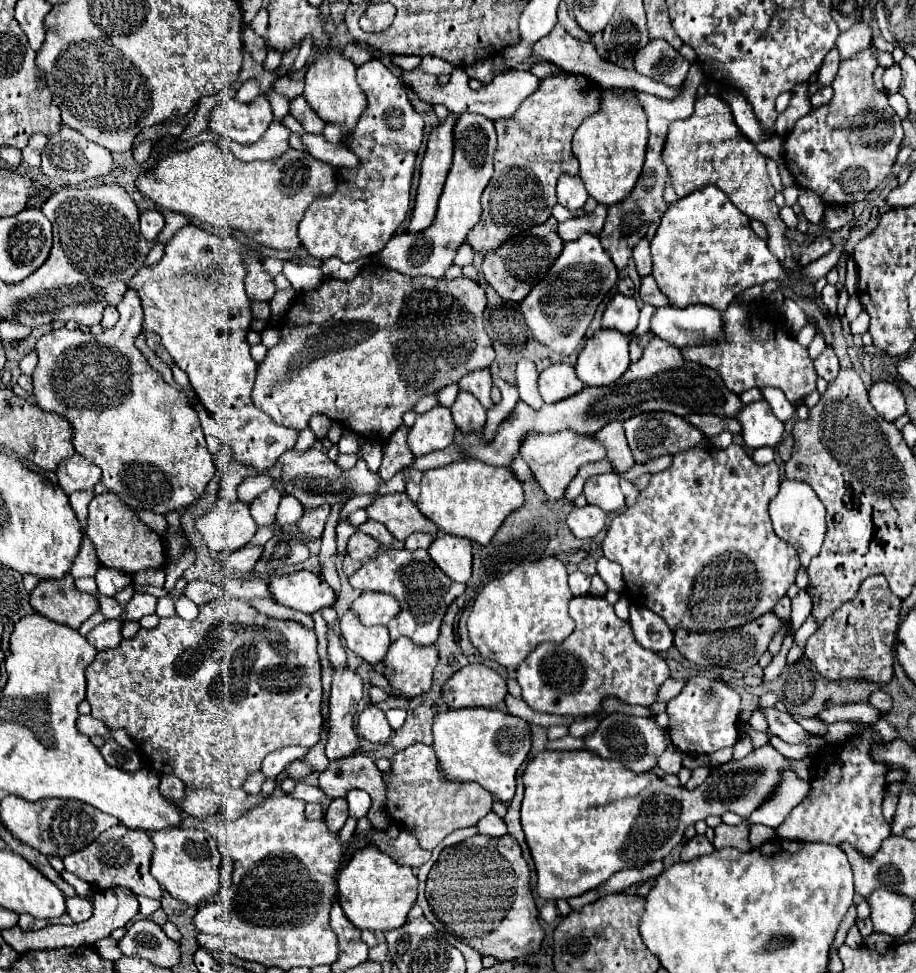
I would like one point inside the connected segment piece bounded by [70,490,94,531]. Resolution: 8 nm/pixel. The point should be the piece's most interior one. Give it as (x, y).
(79, 500)

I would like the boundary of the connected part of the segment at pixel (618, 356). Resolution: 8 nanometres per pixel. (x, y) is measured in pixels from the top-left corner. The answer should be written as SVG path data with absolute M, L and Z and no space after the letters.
M600 328L582 348L576 374L586 386L608 386L614 384L628 366L628 338L618 330Z

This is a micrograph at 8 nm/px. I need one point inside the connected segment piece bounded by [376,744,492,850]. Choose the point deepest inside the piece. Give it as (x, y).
(419, 797)

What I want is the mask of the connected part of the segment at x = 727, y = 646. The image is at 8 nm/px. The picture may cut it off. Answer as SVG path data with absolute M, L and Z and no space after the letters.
M768 612L766 616L760 616L758 620L746 624L742 628L732 628L732 630L722 630L722 632L700 634L700 632L690 632L690 630L678 626L674 632L674 646L692 664L724 666L730 670L746 672L758 664L758 658L762 656L762 652L768 650L768 644L772 640L772 636L780 630L780 626L782 626L782 620L774 612Z

